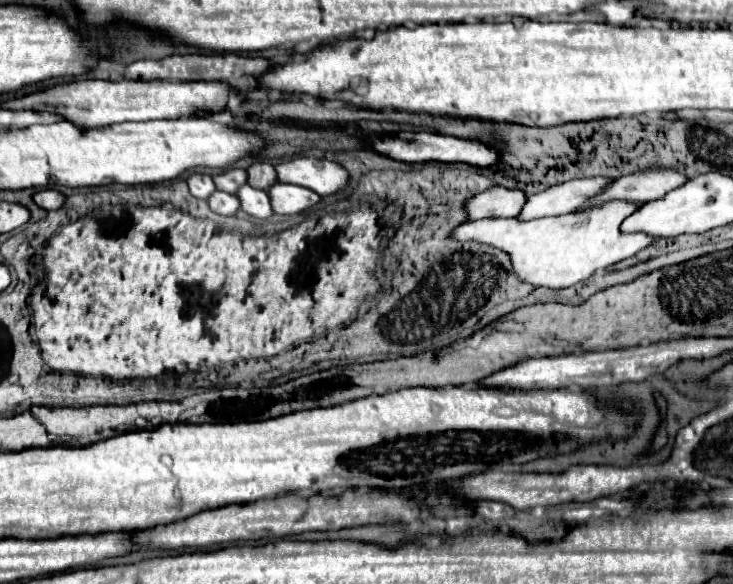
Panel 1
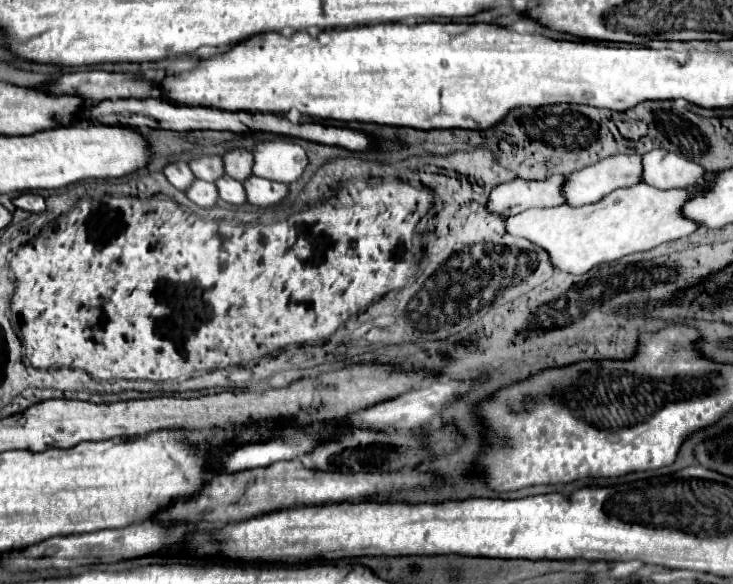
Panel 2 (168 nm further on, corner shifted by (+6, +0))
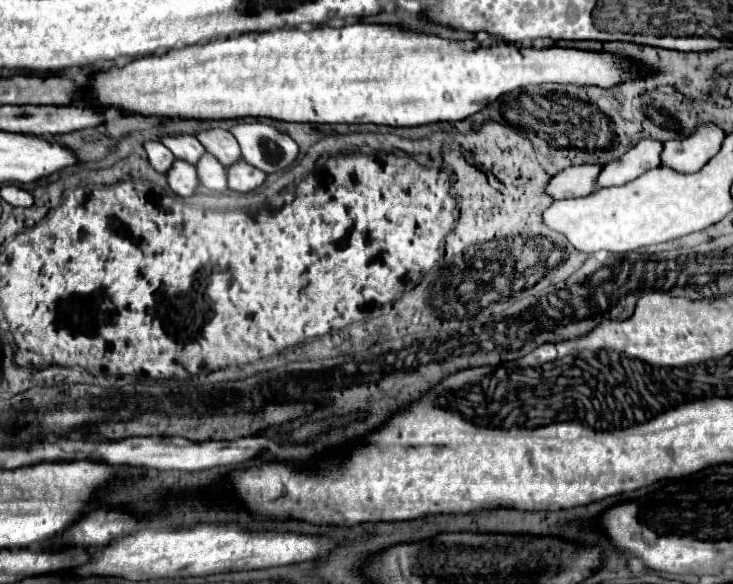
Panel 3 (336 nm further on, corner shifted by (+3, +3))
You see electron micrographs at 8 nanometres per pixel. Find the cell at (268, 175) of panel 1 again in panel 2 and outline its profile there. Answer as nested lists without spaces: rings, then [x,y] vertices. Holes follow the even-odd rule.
[[[231,150],[223,156],[227,176],[243,182],[245,178],[253,176],[253,154],[247,150]]]

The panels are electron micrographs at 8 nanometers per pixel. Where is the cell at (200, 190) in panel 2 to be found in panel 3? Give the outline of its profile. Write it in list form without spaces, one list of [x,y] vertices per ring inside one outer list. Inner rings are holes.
[[[176,161],[174,167],[168,169],[166,173],[168,177],[168,185],[170,189],[180,195],[180,197],[188,197],[192,193],[196,193],[198,189],[198,177],[196,177],[196,169],[190,165],[190,163],[184,163],[184,161]]]

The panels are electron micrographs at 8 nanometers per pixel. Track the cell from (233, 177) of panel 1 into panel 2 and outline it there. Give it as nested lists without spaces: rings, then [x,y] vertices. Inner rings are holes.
[[[203,156],[203,158],[191,160],[189,166],[197,178],[207,180],[207,182],[217,182],[217,178],[225,176],[223,160],[219,156]]]

